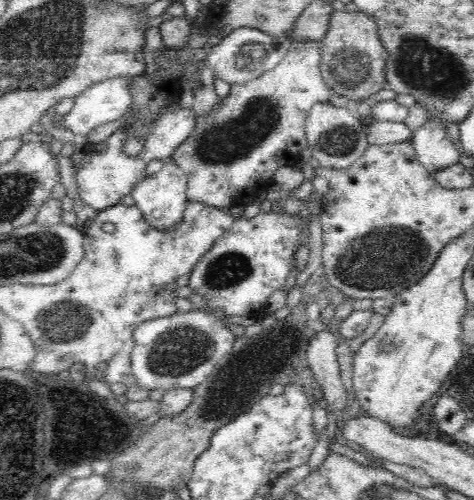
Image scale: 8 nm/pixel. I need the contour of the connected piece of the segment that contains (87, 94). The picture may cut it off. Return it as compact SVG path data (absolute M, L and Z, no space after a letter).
M120 77L117 79L106 79L101 83L96 83L93 87L86 89L81 95L78 95L78 97L75 98L75 105L72 107L70 113L66 113L66 115L60 117L62 121L60 121L60 123L54 123L54 125L59 125L60 128L64 130L70 130L76 137L86 137L88 133L100 127L100 125L120 119L125 113L128 113L130 105L134 103L134 96L130 94L132 81L134 81L134 77Z

